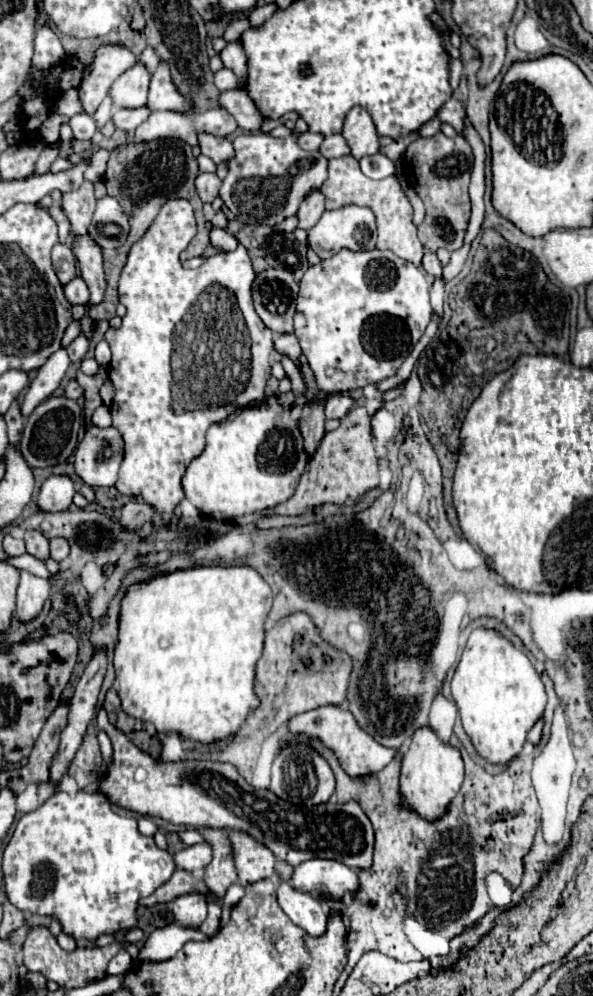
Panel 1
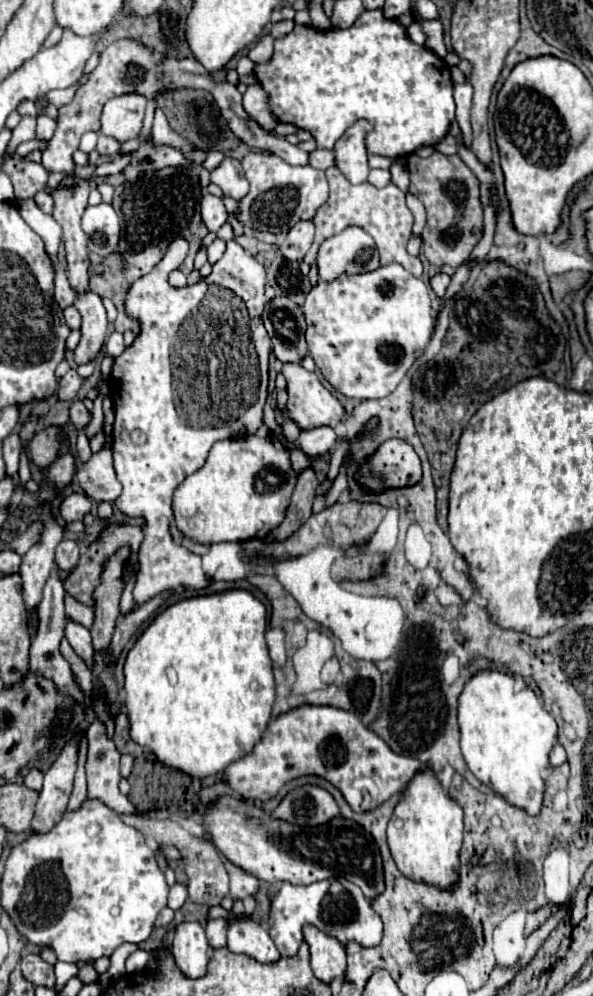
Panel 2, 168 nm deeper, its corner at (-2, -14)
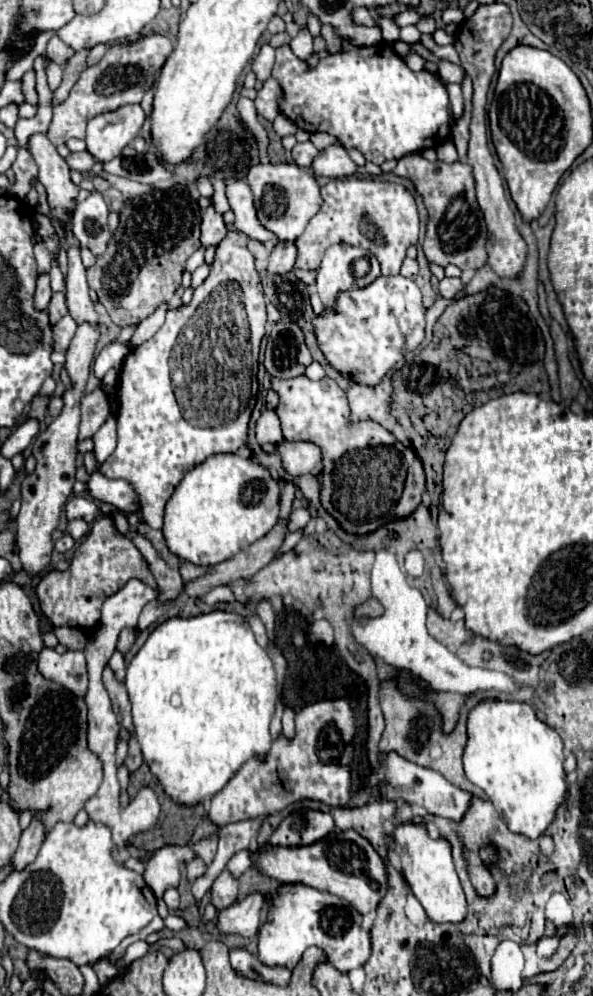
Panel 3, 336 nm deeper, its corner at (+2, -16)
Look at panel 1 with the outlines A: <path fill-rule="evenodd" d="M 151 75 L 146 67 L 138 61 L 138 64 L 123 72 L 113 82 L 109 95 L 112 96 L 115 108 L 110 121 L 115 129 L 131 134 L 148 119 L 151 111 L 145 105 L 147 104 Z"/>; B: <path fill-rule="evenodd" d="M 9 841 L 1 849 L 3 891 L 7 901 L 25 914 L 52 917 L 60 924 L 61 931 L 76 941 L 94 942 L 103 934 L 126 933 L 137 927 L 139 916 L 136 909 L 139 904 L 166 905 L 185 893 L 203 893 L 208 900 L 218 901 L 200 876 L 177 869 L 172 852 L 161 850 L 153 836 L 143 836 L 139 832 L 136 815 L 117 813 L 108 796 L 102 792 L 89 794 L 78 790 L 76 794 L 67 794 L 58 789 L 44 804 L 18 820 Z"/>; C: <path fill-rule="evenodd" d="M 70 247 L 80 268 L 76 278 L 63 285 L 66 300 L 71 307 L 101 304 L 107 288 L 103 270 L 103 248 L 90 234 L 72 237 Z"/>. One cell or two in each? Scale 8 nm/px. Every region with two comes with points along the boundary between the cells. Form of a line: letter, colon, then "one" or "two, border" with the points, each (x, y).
A: two, border (144, 106), (129, 107), (115, 108)
B: two, border (176, 868), (170, 879), (144, 897), (140, 903)
C: two, border (78, 273), (89, 292), (88, 303)

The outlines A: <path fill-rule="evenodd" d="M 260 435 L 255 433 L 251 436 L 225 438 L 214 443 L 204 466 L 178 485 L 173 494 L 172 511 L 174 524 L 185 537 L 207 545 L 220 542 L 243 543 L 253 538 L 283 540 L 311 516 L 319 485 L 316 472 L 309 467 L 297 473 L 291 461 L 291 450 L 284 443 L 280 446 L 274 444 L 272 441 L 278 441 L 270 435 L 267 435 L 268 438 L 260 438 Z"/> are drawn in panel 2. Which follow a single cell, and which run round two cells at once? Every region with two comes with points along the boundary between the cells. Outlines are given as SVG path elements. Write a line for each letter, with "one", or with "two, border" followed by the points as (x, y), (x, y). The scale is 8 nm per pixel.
A: two, border (299, 473), (286, 513), (281, 522), (266, 537), (267, 539)

